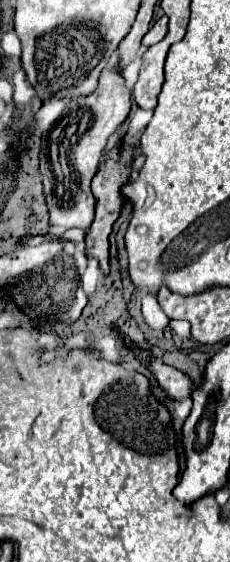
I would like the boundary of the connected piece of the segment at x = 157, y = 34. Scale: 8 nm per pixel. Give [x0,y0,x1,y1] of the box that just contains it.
[142,16,168,46]

